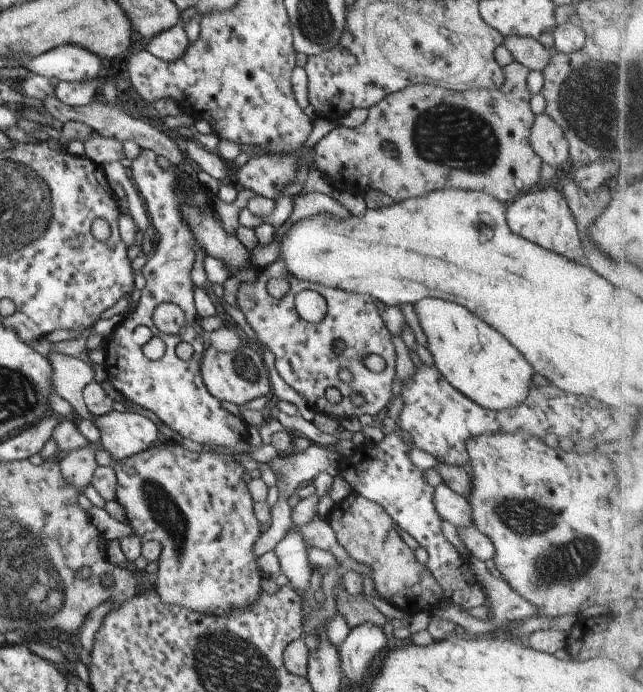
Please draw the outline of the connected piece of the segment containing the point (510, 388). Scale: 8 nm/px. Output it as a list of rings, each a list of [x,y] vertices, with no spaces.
[[[423,298],[415,304],[415,313],[436,370],[457,393],[489,411],[524,404],[533,386],[533,368],[499,332],[455,302]]]

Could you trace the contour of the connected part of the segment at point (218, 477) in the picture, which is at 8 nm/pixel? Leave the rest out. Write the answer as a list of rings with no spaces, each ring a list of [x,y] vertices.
[[[167,441],[164,444],[156,443],[143,452],[135,454],[133,457],[125,458],[123,461],[117,461],[111,465],[116,475],[115,501],[124,509],[125,524],[133,530],[133,533],[143,541],[154,541],[160,545],[160,556],[158,557],[157,573],[155,574],[154,594],[163,605],[174,605],[193,613],[212,615],[213,617],[225,617],[232,611],[245,611],[251,609],[252,605],[260,596],[259,580],[261,580],[260,569],[257,567],[257,557],[253,554],[253,544],[259,537],[260,523],[254,518],[253,504],[251,494],[248,490],[248,484],[242,480],[243,475],[247,473],[243,466],[237,462],[233,455],[215,454],[214,452],[188,452],[179,444]]]

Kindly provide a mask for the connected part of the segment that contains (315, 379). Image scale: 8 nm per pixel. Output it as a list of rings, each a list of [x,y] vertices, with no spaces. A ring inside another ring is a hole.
[[[277,258],[271,265],[261,268],[261,272],[257,274],[255,282],[248,283],[243,282],[240,284],[237,290],[237,308],[243,316],[251,330],[255,341],[251,342],[252,345],[255,343],[261,344],[267,348],[267,350],[273,356],[273,366],[279,375],[279,378],[293,391],[295,391],[303,400],[305,405],[312,410],[314,413],[320,413],[327,415],[333,419],[357,419],[360,415],[374,416],[378,414],[385,406],[391,403],[394,397],[393,390],[393,377],[394,377],[394,359],[395,350],[391,343],[390,336],[387,334],[385,328],[382,326],[380,315],[377,312],[377,306],[369,296],[363,294],[345,293],[343,290],[326,288],[319,284],[312,284],[307,282],[300,282],[292,277],[288,279],[290,275],[284,270],[282,261]],[[272,278],[281,278],[289,285],[286,296],[275,300],[267,294],[266,286],[267,282]],[[303,290],[314,291],[319,294],[326,303],[325,316],[319,320],[319,322],[310,324],[304,322],[295,313],[294,310],[294,297]],[[341,339],[345,343],[345,350],[341,354],[334,354],[331,351],[331,342],[333,340]],[[367,354],[376,354],[383,359],[385,362],[385,368],[382,372],[369,372],[362,364],[363,356]],[[340,368],[347,368],[351,372],[352,380],[348,384],[340,382],[337,379],[337,372]],[[327,388],[335,388],[341,394],[341,400],[337,404],[329,404],[325,400],[325,391]],[[356,392],[363,397],[365,406],[360,408],[354,407],[351,402],[351,394]]]

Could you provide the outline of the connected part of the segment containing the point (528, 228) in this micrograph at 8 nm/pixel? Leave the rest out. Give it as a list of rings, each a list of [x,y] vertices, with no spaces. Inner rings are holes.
[[[550,186],[520,195],[507,203],[504,216],[506,226],[513,235],[571,262],[581,258],[583,250],[576,234],[576,225],[559,187]]]

